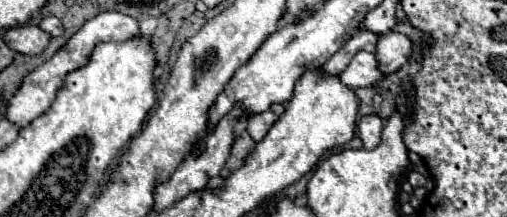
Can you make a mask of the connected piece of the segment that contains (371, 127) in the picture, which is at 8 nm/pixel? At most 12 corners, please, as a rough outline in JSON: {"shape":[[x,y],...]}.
{"shape":[[378,115],[358,121],[358,137],[364,149],[380,141],[384,121]]}

